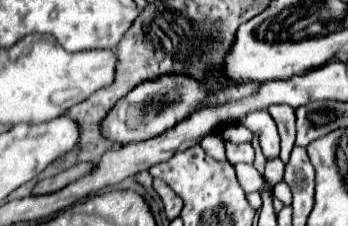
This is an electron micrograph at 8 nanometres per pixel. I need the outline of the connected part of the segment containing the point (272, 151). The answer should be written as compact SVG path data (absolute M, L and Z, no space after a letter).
M256 110L252 114L246 114L242 118L242 124L258 136L262 152L264 152L266 158L278 158L278 154L280 154L280 138L278 138L276 124L274 124L272 116L266 110Z

